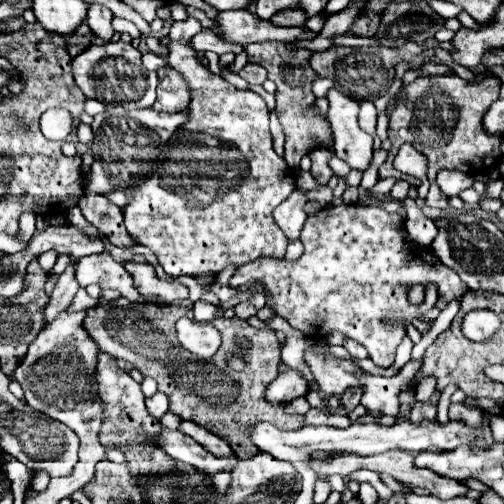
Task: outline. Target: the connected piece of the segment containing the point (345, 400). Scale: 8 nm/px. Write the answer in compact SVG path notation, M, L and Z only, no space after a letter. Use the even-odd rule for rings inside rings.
M349 388L349 390L345 390L343 396L341 396L341 406L343 406L347 412L351 412L351 410L359 404L359 400L361 400L361 388Z

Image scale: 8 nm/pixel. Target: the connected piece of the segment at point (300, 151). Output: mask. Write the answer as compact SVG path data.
M265 42L265 44L249 44L243 48L247 52L249 62L261 64L269 80L277 84L277 108L275 114L283 126L285 132L285 162L289 168L299 168L299 160L303 154L311 152L311 148L331 148L331 128L327 128L327 118L315 108L315 94L311 92L311 86L317 78L317 72L311 68L309 50L297 50L289 52L285 44L279 42Z

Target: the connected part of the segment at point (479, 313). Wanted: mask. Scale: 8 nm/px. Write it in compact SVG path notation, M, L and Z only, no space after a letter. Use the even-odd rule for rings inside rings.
M471 310L465 316L463 332L469 340L489 340L499 328L499 318L491 310Z

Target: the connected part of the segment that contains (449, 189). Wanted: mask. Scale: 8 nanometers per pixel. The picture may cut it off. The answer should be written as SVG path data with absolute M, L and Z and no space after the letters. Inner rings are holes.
M439 170L437 172L437 184L443 194L457 196L461 190L471 188L473 178L469 174L463 174L459 170Z

